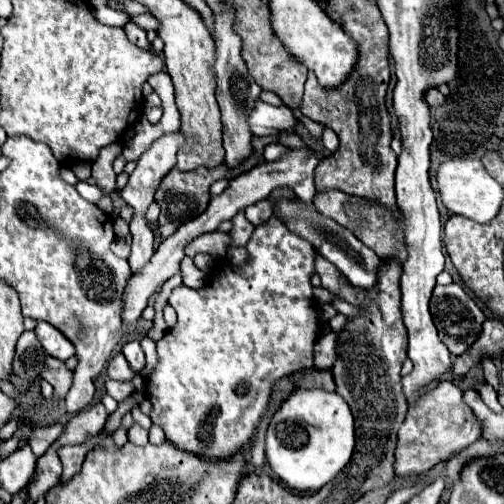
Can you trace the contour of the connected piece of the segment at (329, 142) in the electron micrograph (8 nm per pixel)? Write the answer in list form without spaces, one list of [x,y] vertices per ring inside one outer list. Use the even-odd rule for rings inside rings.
[[[326,127],[322,135],[322,143],[330,152],[335,152],[339,146],[339,138],[330,128]]]

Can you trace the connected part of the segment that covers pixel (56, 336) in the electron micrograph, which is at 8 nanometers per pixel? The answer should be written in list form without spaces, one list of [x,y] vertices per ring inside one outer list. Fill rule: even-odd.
[[[39,321],[35,327],[35,333],[48,355],[63,362],[75,355],[73,343],[63,333],[59,333],[59,329],[49,325],[47,321]]]

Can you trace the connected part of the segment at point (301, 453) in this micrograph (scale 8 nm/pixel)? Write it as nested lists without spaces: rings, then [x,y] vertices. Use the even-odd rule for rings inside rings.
[[[303,389],[287,397],[267,429],[265,455],[275,475],[295,491],[319,491],[349,463],[355,449],[353,413],[337,393]]]

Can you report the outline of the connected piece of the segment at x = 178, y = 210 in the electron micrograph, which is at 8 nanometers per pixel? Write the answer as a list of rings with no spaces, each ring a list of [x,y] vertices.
[[[219,165],[215,169],[207,169],[207,167],[199,167],[195,171],[179,171],[177,167],[173,167],[163,179],[161,179],[161,185],[155,193],[155,201],[157,205],[161,207],[161,215],[159,215],[159,231],[161,231],[161,237],[165,239],[167,235],[175,233],[175,229],[183,223],[183,221],[191,221],[195,219],[199,213],[203,213],[211,201],[211,195],[209,195],[209,187],[211,183],[215,183],[217,179],[223,179],[223,177],[235,177],[235,171],[229,173],[229,169],[225,169],[225,165]]]

